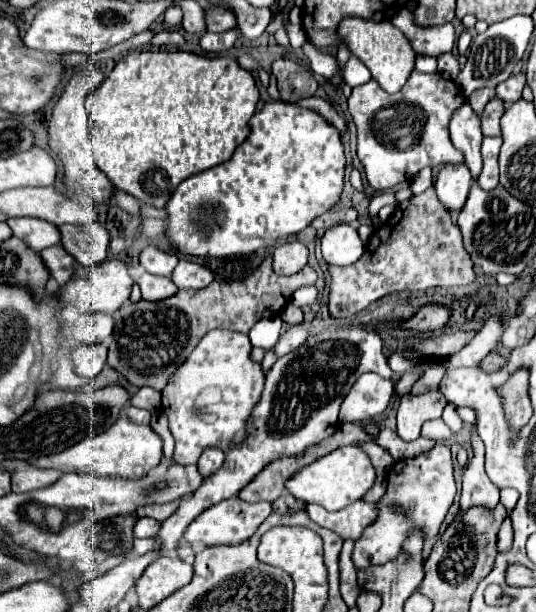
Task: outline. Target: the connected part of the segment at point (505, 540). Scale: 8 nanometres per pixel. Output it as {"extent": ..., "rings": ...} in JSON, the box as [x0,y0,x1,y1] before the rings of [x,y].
{"extent":[498,518,512,552],"rings":[[[506,518],[498,532],[498,552],[508,552],[510,548],[512,548],[512,526],[510,520]]]}

